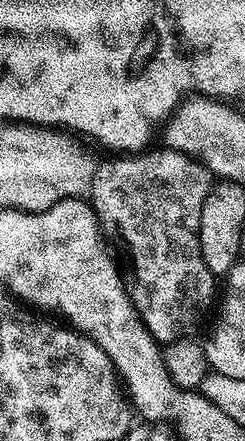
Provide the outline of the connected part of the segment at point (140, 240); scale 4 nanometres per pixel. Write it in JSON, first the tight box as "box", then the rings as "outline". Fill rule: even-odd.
{"box":[89,148,216,343],"outline":[[[164,148],[163,153],[155,153],[152,157],[143,157],[147,155],[137,155],[124,159],[115,159],[119,161],[109,161],[105,165],[100,164],[93,175],[93,183],[89,194],[89,204],[95,211],[95,220],[99,222],[99,228],[108,238],[120,237],[123,245],[127,248],[127,253],[131,256],[131,269],[135,272],[135,282],[130,282],[129,296],[131,304],[135,308],[143,326],[151,333],[152,339],[160,343],[168,341],[181,341],[192,336],[191,333],[199,325],[199,320],[203,317],[203,312],[211,305],[211,300],[215,297],[215,281],[216,274],[209,271],[209,267],[205,267],[205,259],[201,255],[201,247],[199,246],[199,220],[201,219],[201,207],[205,207],[205,195],[209,195],[213,184],[213,178],[207,169],[198,161],[194,161],[192,157],[187,157],[183,153],[177,153],[173,149]]]}

